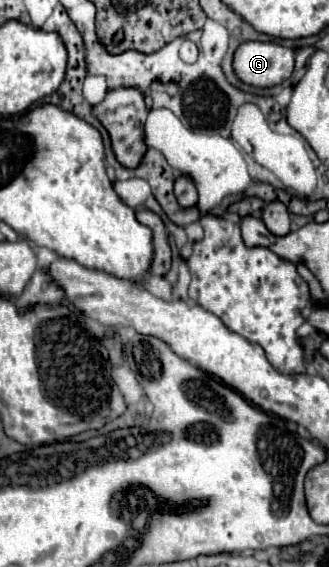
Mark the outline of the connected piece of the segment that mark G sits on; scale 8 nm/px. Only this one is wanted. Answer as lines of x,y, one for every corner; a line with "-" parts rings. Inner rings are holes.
246,41
234,51
236,77
252,87
274,87
286,81
294,69
294,51
276,43

